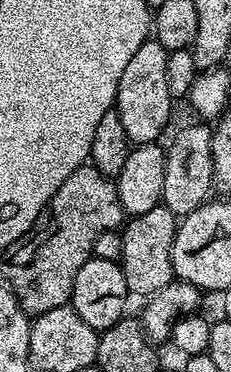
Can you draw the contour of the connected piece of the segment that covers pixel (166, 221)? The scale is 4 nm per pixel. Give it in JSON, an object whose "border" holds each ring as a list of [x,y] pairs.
{"border":[[[160,204],[150,212],[134,215],[122,227],[121,265],[125,272],[125,284],[132,295],[150,296],[161,292],[161,288],[165,288],[170,282],[176,281],[173,268],[173,240],[176,225],[176,214],[169,212],[167,206]]]}

